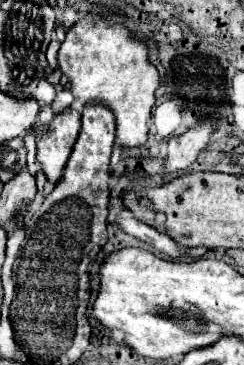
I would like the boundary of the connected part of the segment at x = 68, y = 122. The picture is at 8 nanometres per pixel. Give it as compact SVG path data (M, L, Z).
M66 108L56 114L48 130L38 140L38 162L50 184L56 184L62 176L66 160L80 132L80 114L74 108Z

